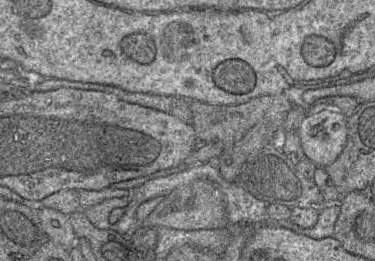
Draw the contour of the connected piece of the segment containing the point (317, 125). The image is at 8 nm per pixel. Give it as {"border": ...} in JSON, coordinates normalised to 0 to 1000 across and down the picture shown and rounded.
{"border":[[[864,418],[819,441],[795,521],[813,609],[864,644],[888,625],[925,544],[925,452],[899,421]]]}

